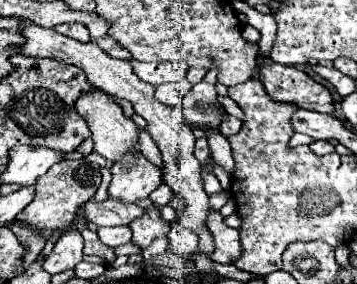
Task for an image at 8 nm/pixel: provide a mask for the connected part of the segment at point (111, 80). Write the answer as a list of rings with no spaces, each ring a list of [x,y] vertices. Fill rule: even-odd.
[[[29,24],[27,28],[21,28],[21,34],[27,38],[27,44],[21,48],[21,54],[25,54],[25,56],[53,56],[53,58],[63,60],[67,64],[79,66],[87,74],[87,78],[93,86],[97,86],[99,90],[103,90],[107,94],[113,94],[117,98],[129,100],[133,104],[135,112],[147,120],[147,132],[151,134],[151,138],[159,146],[163,162],[165,162],[163,180],[171,186],[173,192],[183,194],[183,198],[187,202],[179,220],[181,220],[181,224],[185,224],[187,228],[191,228],[199,236],[199,252],[209,256],[213,252],[213,236],[211,236],[209,228],[205,228],[205,220],[211,212],[209,196],[203,190],[201,164],[193,156],[193,146],[195,146],[197,138],[193,136],[191,126],[185,122],[183,110],[181,108],[169,108],[169,106],[157,102],[153,98],[153,86],[135,76],[129,60],[111,58],[95,42],[85,42],[83,44],[83,42],[73,40],[73,38],[61,36],[55,30],[47,30],[47,28],[41,28],[41,26],[35,26],[35,24]]]

